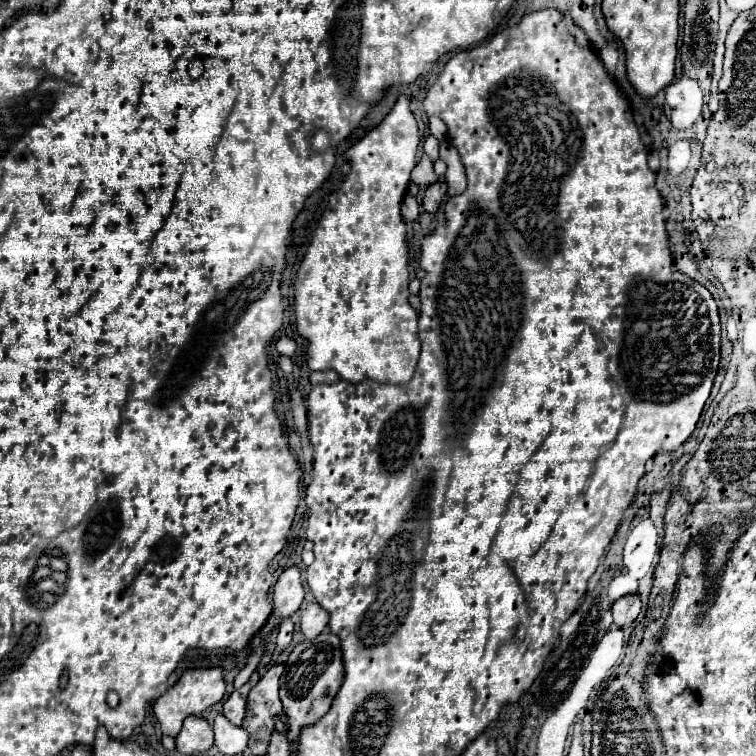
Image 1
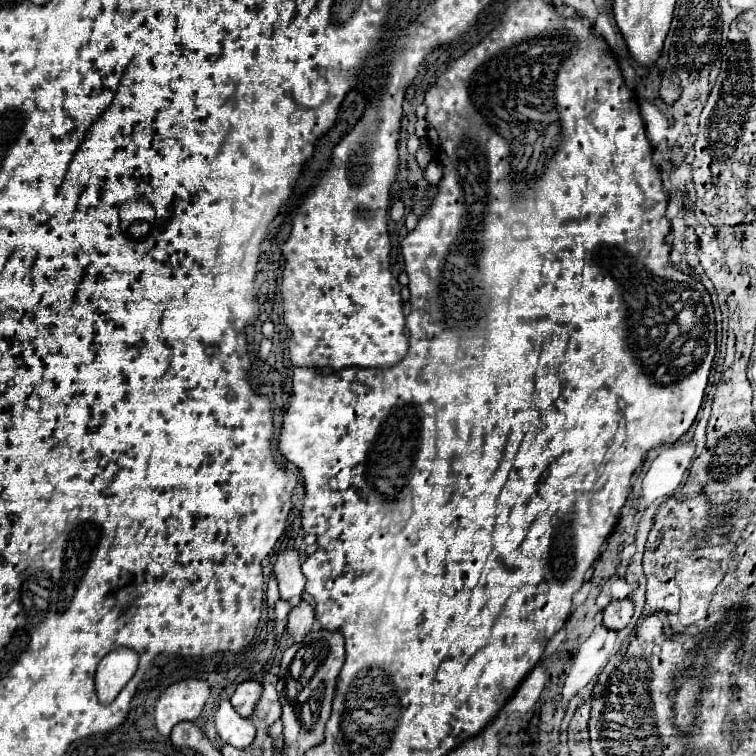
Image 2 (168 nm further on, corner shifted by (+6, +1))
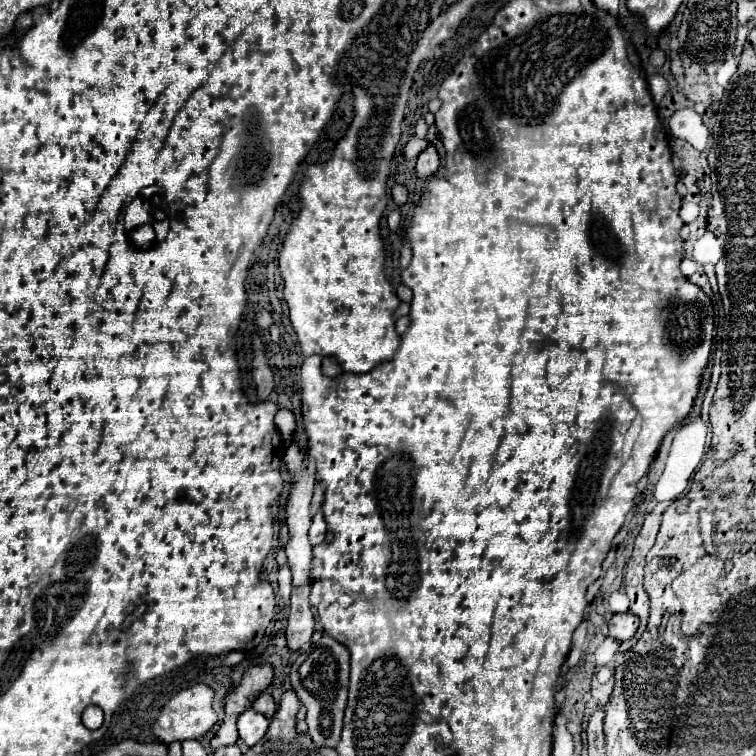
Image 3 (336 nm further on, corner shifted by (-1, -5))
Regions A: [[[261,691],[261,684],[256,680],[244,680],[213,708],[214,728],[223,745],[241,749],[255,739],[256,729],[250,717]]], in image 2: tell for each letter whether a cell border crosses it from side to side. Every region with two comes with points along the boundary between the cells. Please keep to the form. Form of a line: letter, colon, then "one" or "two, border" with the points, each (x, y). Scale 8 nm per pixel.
A: two, border (229, 696), (229, 702), (232, 707), (242, 717), (249, 719)

